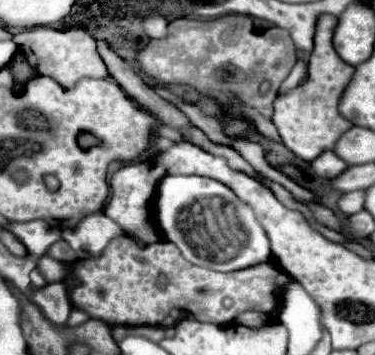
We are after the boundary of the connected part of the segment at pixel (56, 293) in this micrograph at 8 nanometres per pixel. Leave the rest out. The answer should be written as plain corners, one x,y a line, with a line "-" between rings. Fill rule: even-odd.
50,283
38,291
30,293
34,299
34,303
42,309
42,313
56,325
64,327
66,319
70,315
72,303
68,297
68,289
64,283

